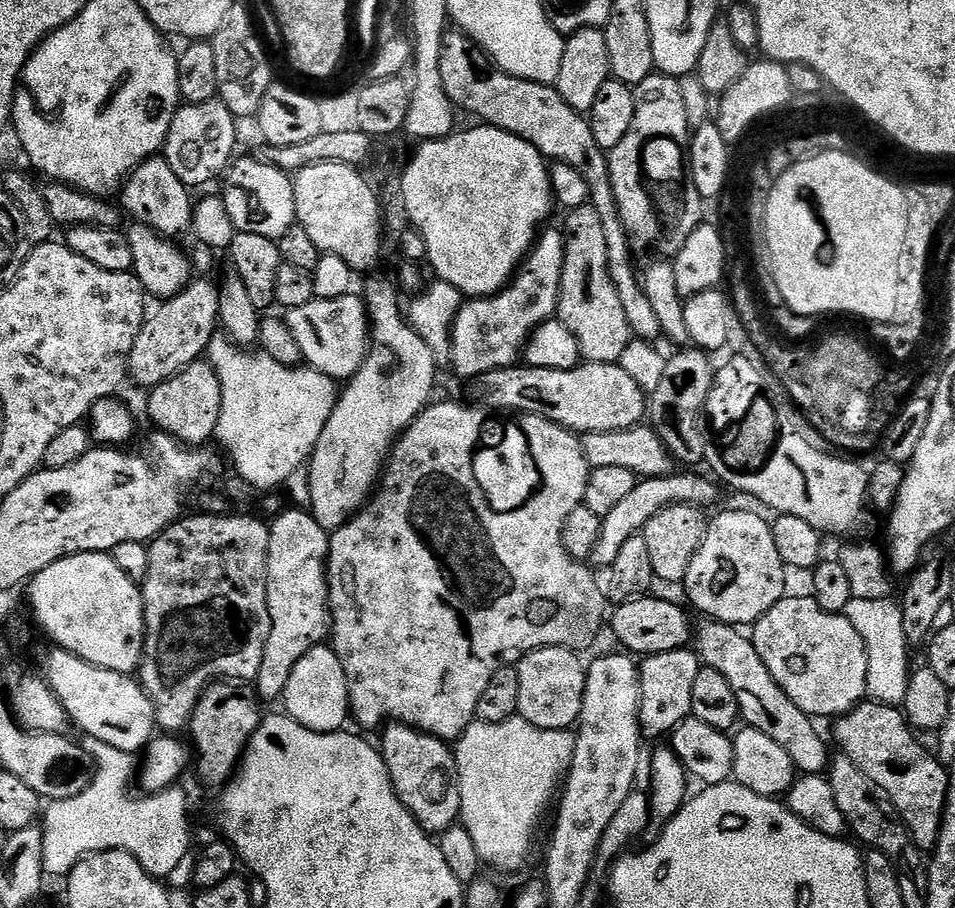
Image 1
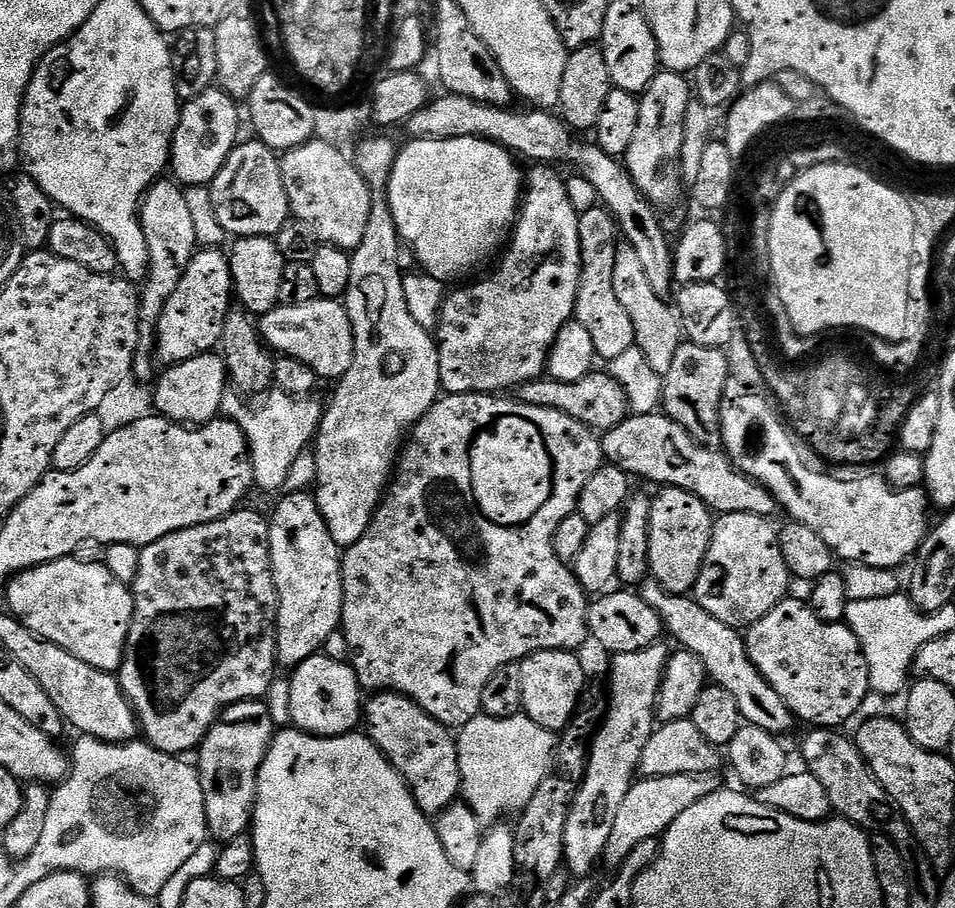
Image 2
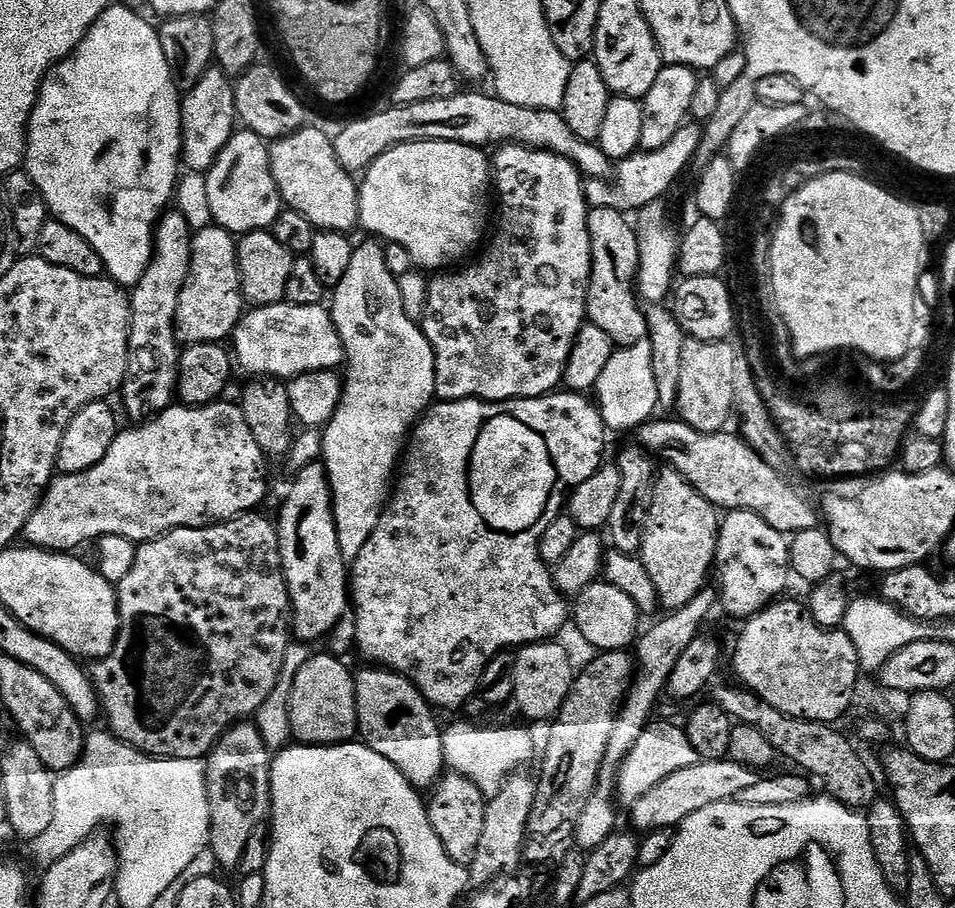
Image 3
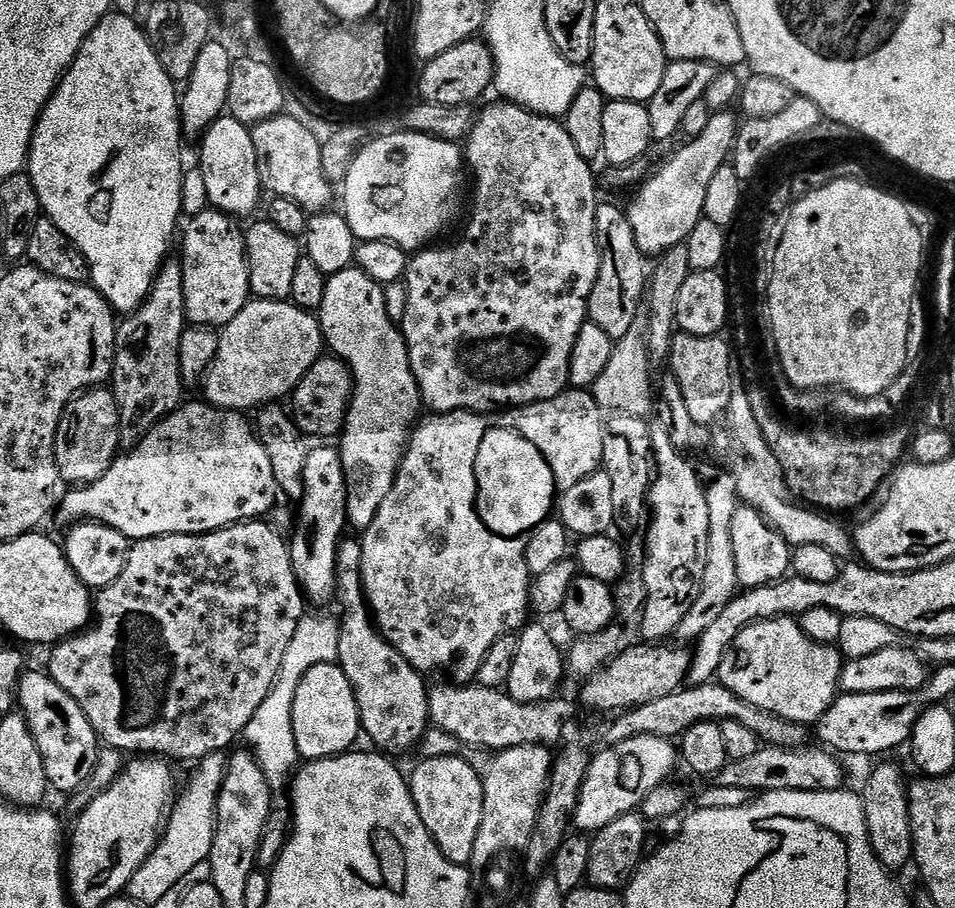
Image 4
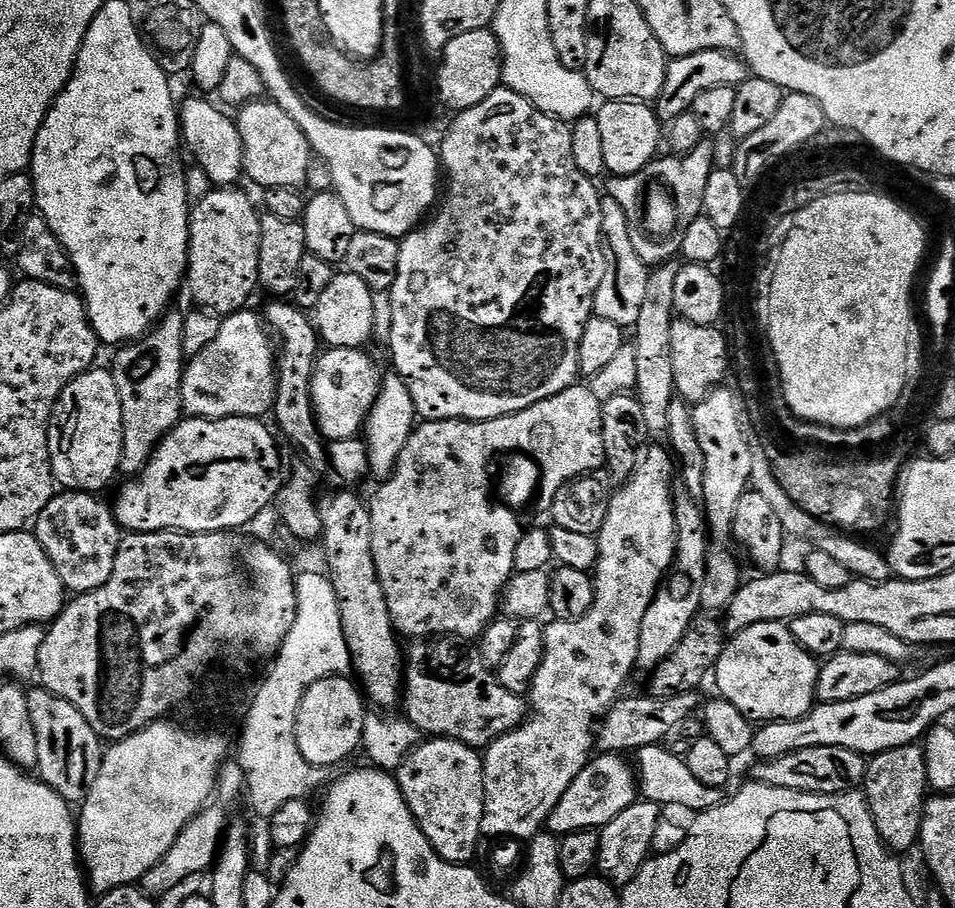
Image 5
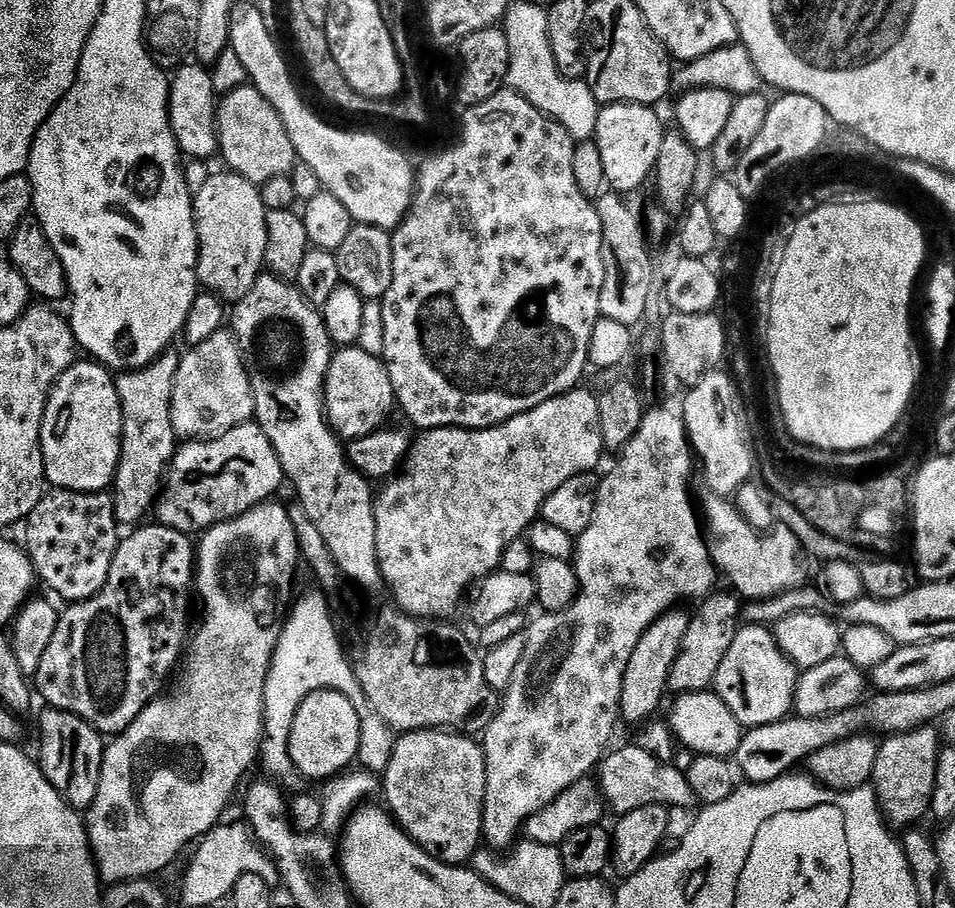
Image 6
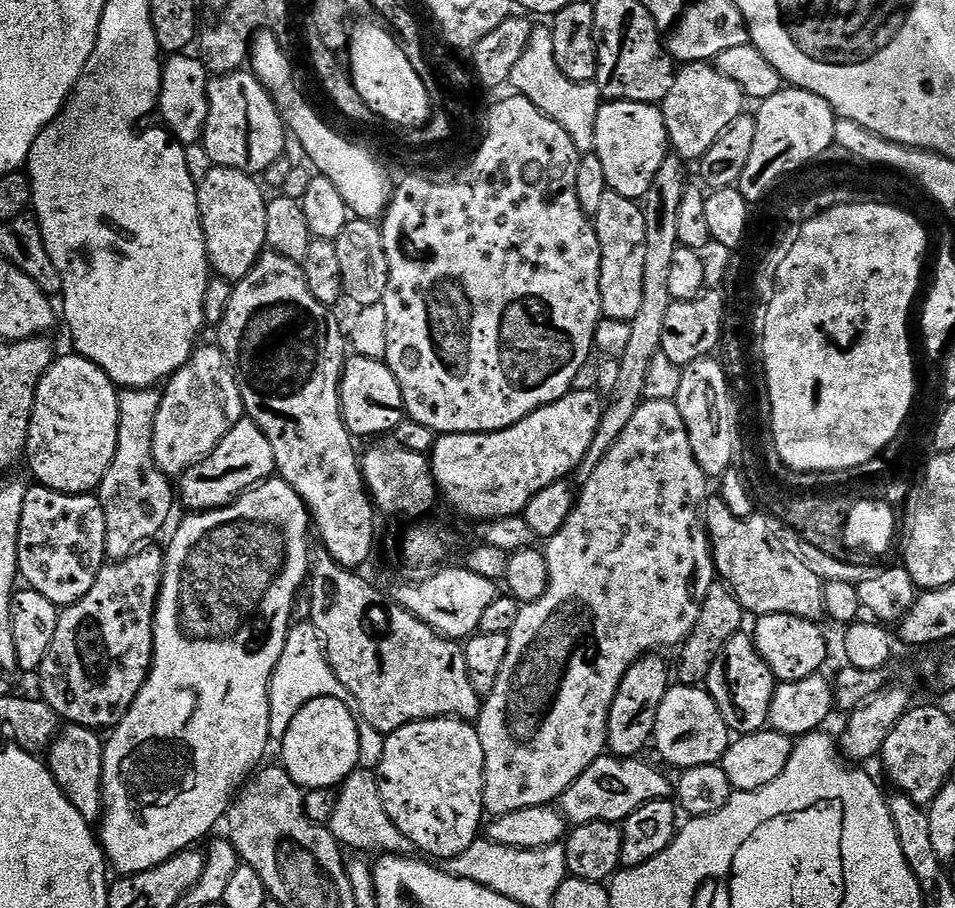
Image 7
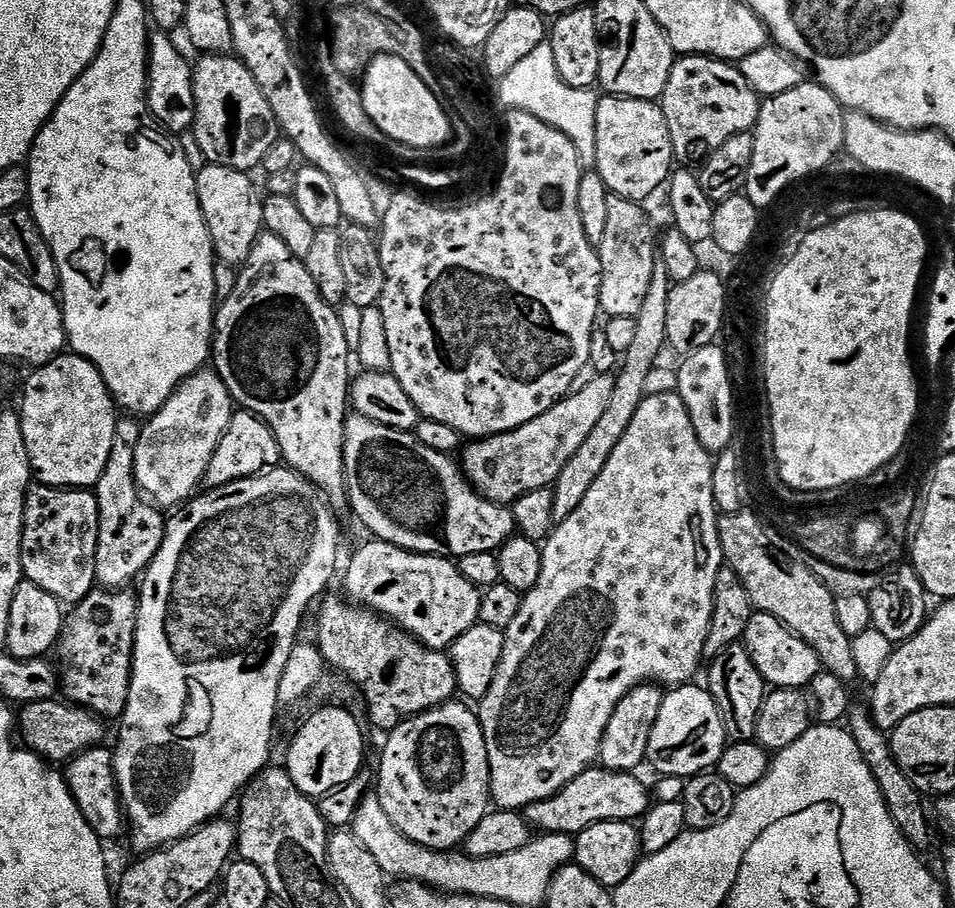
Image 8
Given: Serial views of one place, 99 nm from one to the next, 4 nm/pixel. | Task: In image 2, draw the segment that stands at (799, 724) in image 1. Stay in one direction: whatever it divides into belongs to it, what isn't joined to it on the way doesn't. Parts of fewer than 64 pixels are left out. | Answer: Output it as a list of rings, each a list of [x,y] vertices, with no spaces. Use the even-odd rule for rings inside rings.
[[[651,578],[639,585],[638,594],[660,616],[664,632],[672,635],[683,651],[692,652],[700,659],[707,679],[715,687],[732,695],[744,724],[758,726],[777,738],[783,737],[783,732],[790,731],[792,727],[797,727],[796,717],[786,702],[778,698],[778,690],[774,690],[774,686],[770,686],[770,682],[766,682],[766,678],[762,678],[760,671],[750,662],[745,637],[737,629],[726,626],[726,622],[718,622],[714,614],[706,614],[706,610],[702,610],[691,595],[669,596],[665,588]]]

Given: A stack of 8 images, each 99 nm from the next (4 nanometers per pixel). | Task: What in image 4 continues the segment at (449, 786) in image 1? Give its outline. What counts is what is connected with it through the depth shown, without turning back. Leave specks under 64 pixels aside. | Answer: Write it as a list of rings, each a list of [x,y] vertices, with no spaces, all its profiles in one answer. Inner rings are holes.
[[[341,539],[340,548],[336,552],[336,595],[335,603],[344,607],[344,617],[339,617],[340,637],[338,638],[338,663],[340,669],[350,678],[350,686],[354,690],[354,698],[358,702],[360,726],[365,737],[373,740],[375,747],[381,753],[404,752],[415,745],[430,727],[428,714],[429,685],[424,685],[425,677],[394,646],[386,642],[380,629],[374,623],[374,617],[368,607],[368,600],[364,597],[362,586],[362,546],[360,540]]]

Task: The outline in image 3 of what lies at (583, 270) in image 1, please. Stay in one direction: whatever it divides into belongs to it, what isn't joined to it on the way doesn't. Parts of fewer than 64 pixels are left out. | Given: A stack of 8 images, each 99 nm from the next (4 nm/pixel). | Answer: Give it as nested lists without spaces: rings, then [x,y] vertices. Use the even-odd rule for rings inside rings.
[[[593,208],[588,213],[588,229],[592,273],[588,283],[587,319],[610,334],[613,345],[629,348],[648,334],[646,316],[634,287],[639,270],[639,246],[633,221],[618,209]]]

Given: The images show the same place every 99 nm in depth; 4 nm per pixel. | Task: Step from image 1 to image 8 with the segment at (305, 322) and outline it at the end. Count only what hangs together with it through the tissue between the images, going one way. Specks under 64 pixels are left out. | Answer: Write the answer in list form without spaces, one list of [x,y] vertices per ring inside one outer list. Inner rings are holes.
[[[201,370],[183,380],[176,388],[175,394],[157,412],[152,413],[145,423],[149,424],[141,430],[140,437],[135,437],[134,440],[132,472],[136,475],[136,484],[145,497],[161,509],[172,510],[187,504],[193,496],[197,495],[198,489],[205,483],[210,458],[214,458],[218,450],[218,442],[222,442],[222,434],[226,434],[233,415],[232,395],[229,394],[228,387],[224,385],[216,371]]]

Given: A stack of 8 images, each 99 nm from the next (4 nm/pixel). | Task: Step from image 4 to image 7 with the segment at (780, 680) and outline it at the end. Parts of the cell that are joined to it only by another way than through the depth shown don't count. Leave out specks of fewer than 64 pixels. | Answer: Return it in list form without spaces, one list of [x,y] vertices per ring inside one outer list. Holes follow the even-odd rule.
[[[741,634],[730,638],[728,645],[718,654],[708,672],[706,690],[720,707],[729,731],[741,736],[759,732],[768,724],[768,711],[777,683],[775,674],[756,649],[753,637]]]

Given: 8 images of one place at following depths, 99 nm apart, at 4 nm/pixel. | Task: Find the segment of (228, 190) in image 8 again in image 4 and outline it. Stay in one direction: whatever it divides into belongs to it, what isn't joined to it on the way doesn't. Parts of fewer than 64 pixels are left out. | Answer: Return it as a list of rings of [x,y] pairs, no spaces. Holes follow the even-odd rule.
[[[211,206],[187,223],[182,228],[186,314],[193,325],[219,330],[238,315],[238,310],[248,305],[252,296],[245,229],[239,228],[236,225],[239,223],[227,212],[218,212]]]

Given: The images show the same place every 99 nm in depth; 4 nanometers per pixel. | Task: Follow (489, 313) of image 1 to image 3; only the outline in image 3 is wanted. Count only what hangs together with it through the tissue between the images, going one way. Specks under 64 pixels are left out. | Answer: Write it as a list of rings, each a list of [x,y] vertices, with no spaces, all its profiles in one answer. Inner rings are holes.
[[[501,144],[491,157],[492,183],[494,185],[494,200],[500,203],[500,213],[495,213],[494,228],[496,233],[487,241],[483,249],[484,257],[480,264],[469,263],[469,268],[459,270],[444,270],[433,275],[428,281],[428,293],[422,317],[422,327],[430,346],[434,350],[436,363],[436,400],[529,400],[535,396],[546,396],[561,387],[564,378],[564,366],[580,327],[586,322],[588,310],[588,283],[592,273],[592,251],[590,250],[590,230],[588,229],[588,213],[590,211],[587,199],[584,197],[585,177],[578,171],[576,164],[562,158],[553,152],[541,148],[527,148],[522,144]]]

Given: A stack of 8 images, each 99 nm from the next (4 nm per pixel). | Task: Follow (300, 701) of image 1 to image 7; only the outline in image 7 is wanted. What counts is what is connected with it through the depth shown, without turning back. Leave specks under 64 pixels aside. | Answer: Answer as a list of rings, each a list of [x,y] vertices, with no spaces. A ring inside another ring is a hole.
[[[323,696],[306,702],[302,706],[302,710],[298,710],[298,714],[294,714],[294,718],[282,738],[282,744],[284,744],[282,767],[301,788],[305,790],[335,789],[361,763],[361,725],[358,723],[357,713],[348,707],[349,705],[343,700]]]

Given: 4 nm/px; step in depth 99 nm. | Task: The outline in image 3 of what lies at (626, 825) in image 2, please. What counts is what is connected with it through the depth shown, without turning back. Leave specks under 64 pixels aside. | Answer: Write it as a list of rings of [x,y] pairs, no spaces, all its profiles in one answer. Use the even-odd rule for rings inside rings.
[[[731,758],[697,759],[694,766],[686,766],[686,770],[678,770],[678,774],[670,774],[670,778],[662,778],[662,782],[654,786],[654,790],[642,794],[638,802],[630,805],[632,824],[637,829],[632,828],[640,834],[675,829],[686,818],[690,818],[690,814],[698,814],[698,810],[706,810],[706,806],[735,801],[739,792],[754,786],[761,778],[761,773],[757,769],[742,766],[742,762],[734,762]]]

